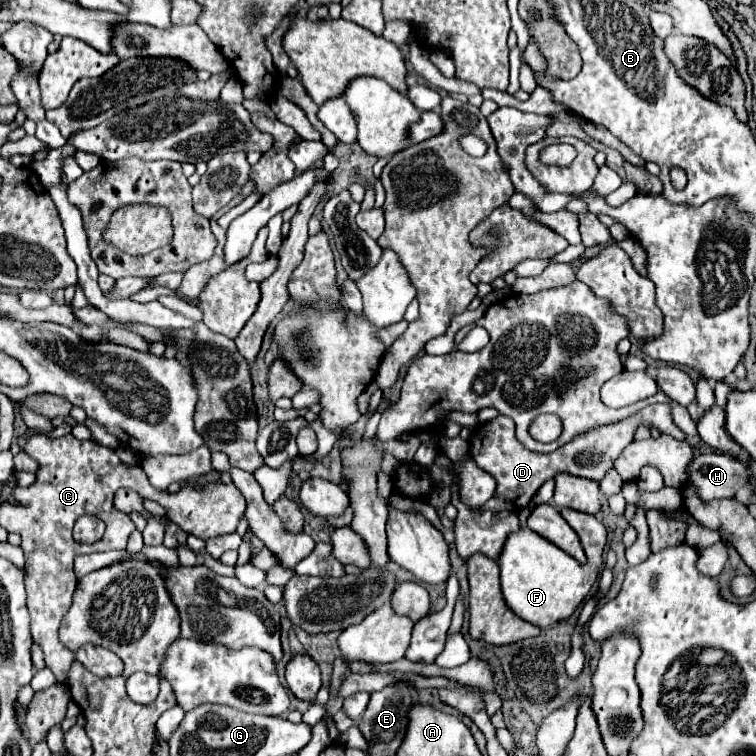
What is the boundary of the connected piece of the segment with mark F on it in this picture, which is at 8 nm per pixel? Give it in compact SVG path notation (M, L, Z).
M565 509L561 511L561 515L577 531L588 563L581 565L571 555L557 549L553 543L547 543L547 539L539 537L535 531L529 529L521 529L509 535L501 557L497 559L501 567L501 589L507 605L523 621L529 621L541 629L565 621L567 617L573 615L579 603L589 595L603 566L602 553L607 542L605 525L597 521L593 515L573 509Z

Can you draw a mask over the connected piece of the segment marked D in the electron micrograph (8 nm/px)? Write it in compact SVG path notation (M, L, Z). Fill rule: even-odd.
M653 403L649 407L645 407L643 411L639 411L637 415L623 419L621 423L609 425L609 427L599 427L597 431L587 431L585 435L579 435L577 439L573 439L571 443L567 443L565 447L553 451L553 453L533 453L527 451L515 437L515 423L509 417L497 417L489 423L479 423L473 429L473 437L469 441L469 453L473 457L473 461L487 473L491 473L497 481L494 496L484 505L483 510L491 510L493 512L513 511L515 513L525 509L533 495L537 493L537 489L551 477L555 477L557 473L569 473L575 477L585 477L591 481L601 481L605 477L605 471L609 471L613 467L613 461L619 457L619 453L633 441L633 433L637 429L637 425L643 423L647 427L657 427L661 433L667 433L675 439L685 439L685 433L673 423L671 417L671 409L669 403Z

